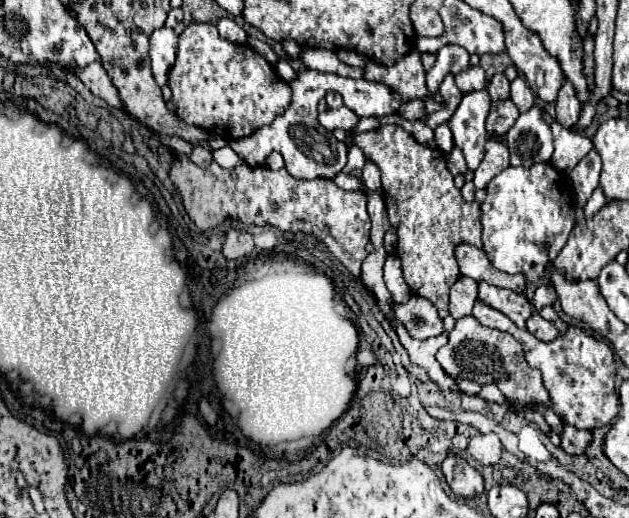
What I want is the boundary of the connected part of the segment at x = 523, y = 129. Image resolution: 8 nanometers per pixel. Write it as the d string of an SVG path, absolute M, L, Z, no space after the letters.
M535 103L527 113L521 113L519 119L515 121L515 125L505 135L505 145L511 153L511 165L513 167L529 169L535 163L547 163L553 155L553 135L551 135L549 123L543 119L543 107L539 107Z

